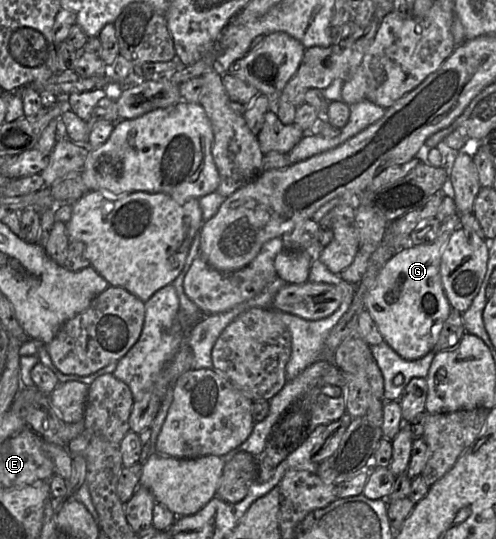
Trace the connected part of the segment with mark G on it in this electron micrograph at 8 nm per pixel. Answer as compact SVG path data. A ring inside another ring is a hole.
M455 213L441 223L432 243L408 244L396 252L363 298L364 308L370 313L384 341L406 360L420 359L433 350L452 310L442 285L440 262L451 234L460 226L459 214Z

